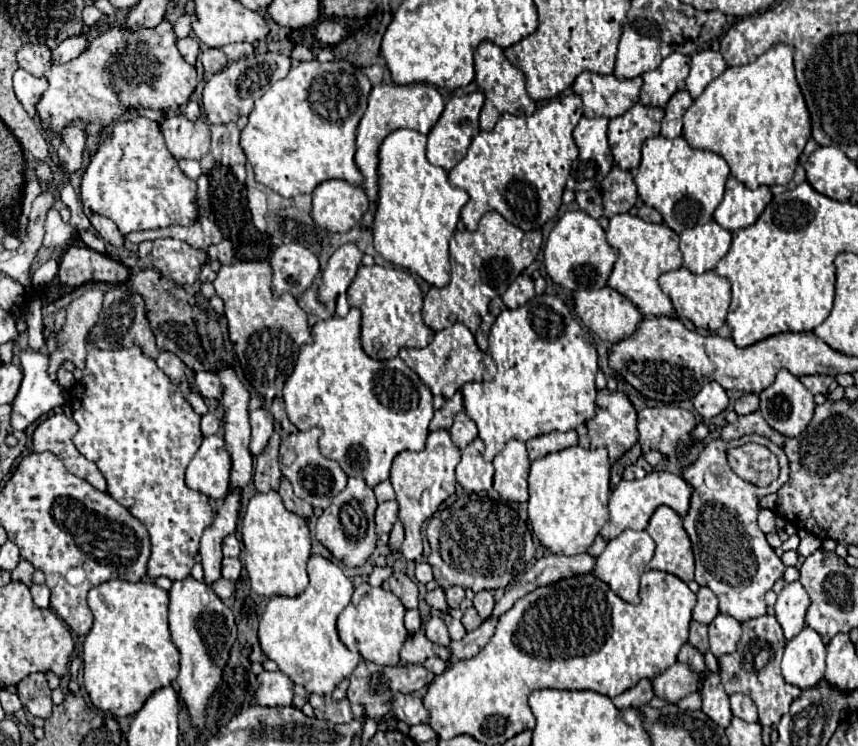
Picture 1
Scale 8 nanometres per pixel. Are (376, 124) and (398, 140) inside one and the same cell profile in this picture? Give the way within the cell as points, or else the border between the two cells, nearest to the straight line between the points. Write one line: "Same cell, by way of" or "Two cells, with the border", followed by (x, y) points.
Two cells, with the border (375, 216), (379, 194), (379, 149), (385, 137), (400, 128), (414, 129), (421, 133), (421, 135), (427, 136)

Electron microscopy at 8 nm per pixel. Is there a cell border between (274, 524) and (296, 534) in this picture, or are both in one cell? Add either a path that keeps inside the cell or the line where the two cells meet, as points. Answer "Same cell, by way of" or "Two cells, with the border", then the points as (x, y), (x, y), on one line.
Same cell, by way of (285, 525)

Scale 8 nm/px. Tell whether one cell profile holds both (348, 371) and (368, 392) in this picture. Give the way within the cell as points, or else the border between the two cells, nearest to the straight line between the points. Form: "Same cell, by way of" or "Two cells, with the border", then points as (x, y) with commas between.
Same cell, by way of (366, 386)

